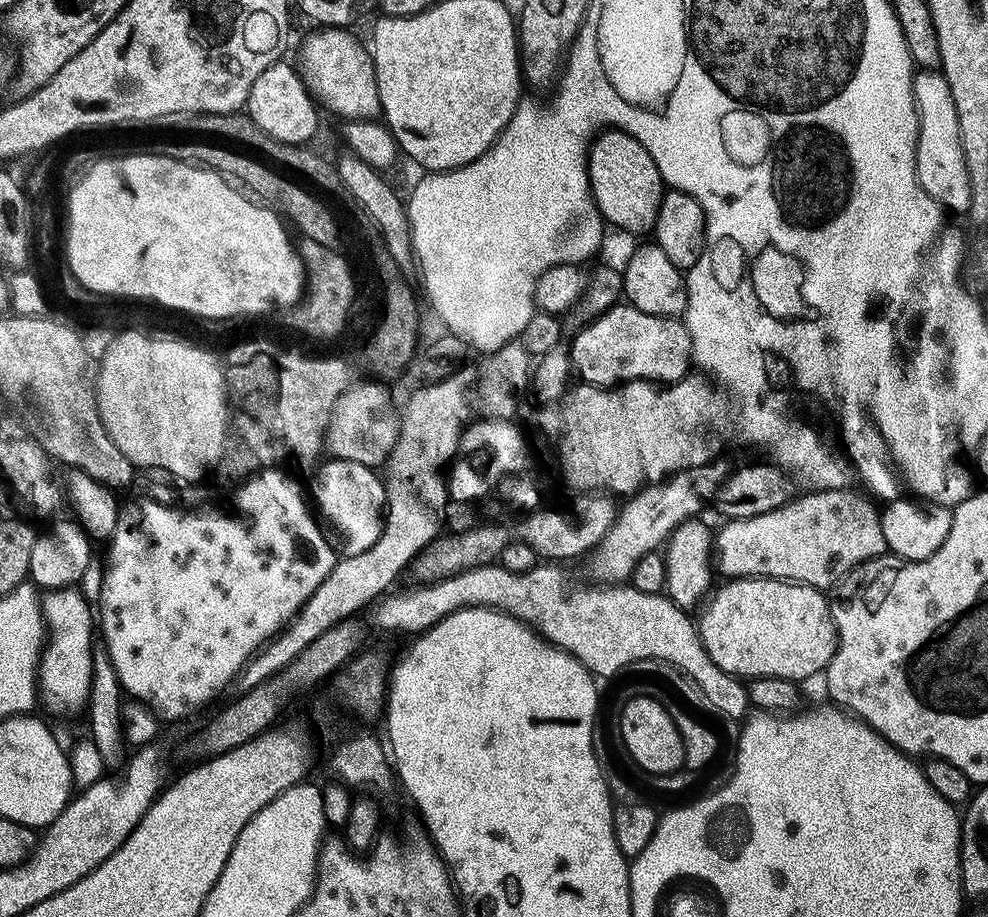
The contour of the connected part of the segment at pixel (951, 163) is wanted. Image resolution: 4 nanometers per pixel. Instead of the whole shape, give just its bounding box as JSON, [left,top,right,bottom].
[912,70,970,214]

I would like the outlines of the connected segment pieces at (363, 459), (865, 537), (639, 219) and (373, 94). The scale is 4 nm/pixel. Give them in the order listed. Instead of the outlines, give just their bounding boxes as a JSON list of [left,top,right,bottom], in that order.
[[334,384,402,466],[714,488,888,590],[588,129,666,236],[298,26,381,121]]

